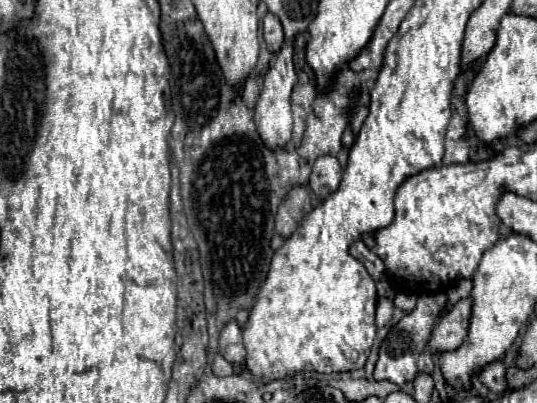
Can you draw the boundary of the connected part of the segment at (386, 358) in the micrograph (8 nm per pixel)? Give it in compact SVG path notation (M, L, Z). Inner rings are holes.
M429 293L429 295L421 295L417 299L417 307L411 313L405 313L403 319L387 333L387 337L381 343L379 359L377 359L375 373L373 373L373 377L377 381L385 379L385 381L391 381L397 385L405 385L407 381L415 379L417 359L425 351L427 341L431 337L431 331L433 331L435 323L439 321L445 307L447 307L447 295L445 293Z

